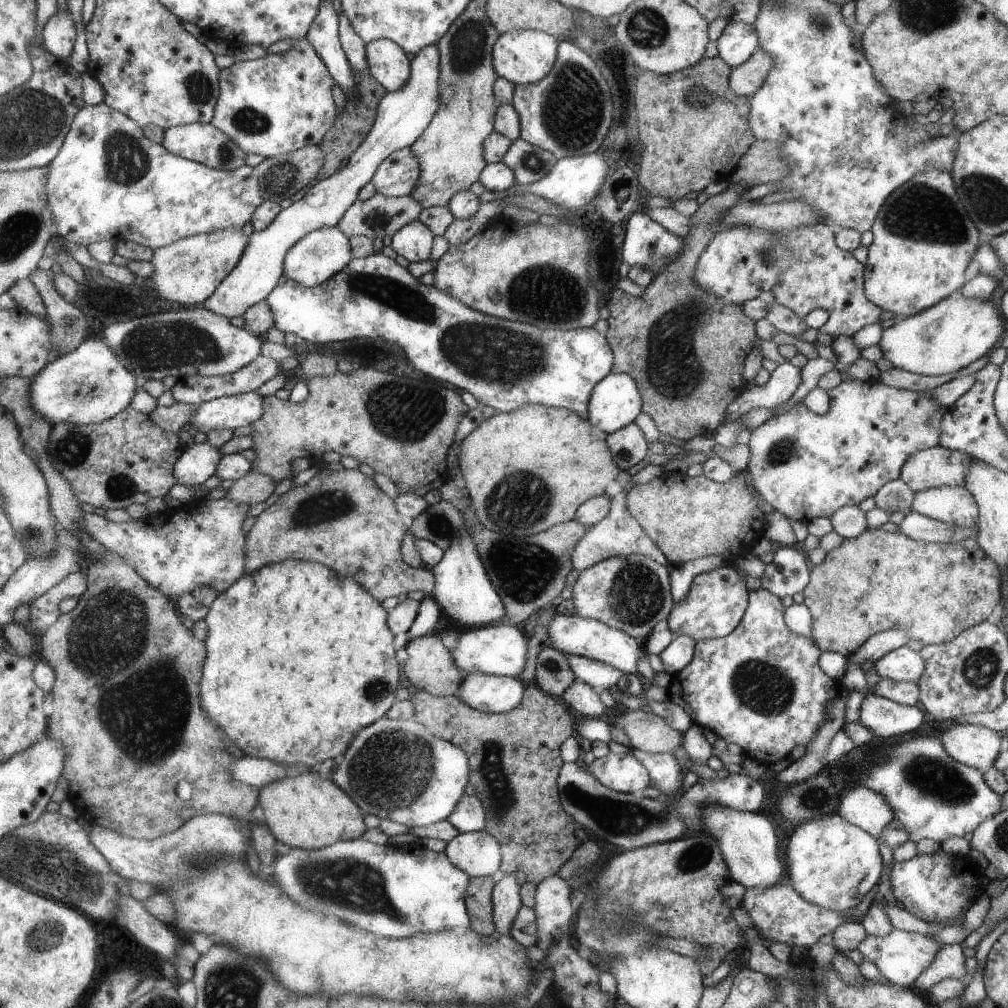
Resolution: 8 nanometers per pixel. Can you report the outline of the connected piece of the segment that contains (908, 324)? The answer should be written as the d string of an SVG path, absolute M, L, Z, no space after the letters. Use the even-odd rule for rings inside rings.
M963 296L955 298L955 300L946 297L921 313L896 319L896 323L891 328L882 331L878 348L881 350L882 358L895 368L919 376L945 376L945 374L957 372L983 357L1004 331L1004 326L995 306L990 301L979 302L975 298L963 298Z

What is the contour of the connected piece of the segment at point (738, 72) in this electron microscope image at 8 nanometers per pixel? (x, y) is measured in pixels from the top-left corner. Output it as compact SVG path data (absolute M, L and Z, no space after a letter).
M758 47L748 61L732 68L731 77L728 79L729 90L736 96L749 98L763 85L772 65L772 55Z

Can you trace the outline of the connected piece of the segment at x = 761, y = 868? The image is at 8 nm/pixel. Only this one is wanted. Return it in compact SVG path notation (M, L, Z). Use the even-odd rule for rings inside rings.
M713 806L703 810L701 824L703 832L717 840L732 881L745 888L767 888L781 884L779 880L783 876L783 864L775 848L777 840L773 834L773 826L761 814Z

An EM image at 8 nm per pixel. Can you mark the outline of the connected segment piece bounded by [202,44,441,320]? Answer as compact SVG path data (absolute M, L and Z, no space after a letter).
M439 44L427 46L421 50L420 54L415 55L412 60L412 77L409 78L409 84L401 90L388 92L381 100L378 107L376 117L376 125L369 132L368 138L361 144L360 149L349 158L349 163L342 170L333 174L330 178L314 182L304 193L297 197L294 201L285 204L281 214L275 218L275 221L263 231L254 231L251 235L251 244L245 250L244 257L239 262L239 265L233 270L232 274L219 286L219 289L214 293L202 307L220 316L225 316L228 320L235 317L243 317L251 306L255 306L269 297L269 294L277 288L281 276L285 274L285 256L297 244L301 242L301 238L305 238L309 232L318 230L323 227L338 227L341 218L349 211L349 208L358 200L358 195L361 190L373 181L379 166L391 154L403 150L403 148L412 147L429 128L429 124L436 118L437 112L441 107L441 50Z

